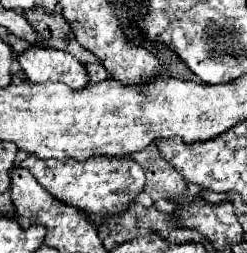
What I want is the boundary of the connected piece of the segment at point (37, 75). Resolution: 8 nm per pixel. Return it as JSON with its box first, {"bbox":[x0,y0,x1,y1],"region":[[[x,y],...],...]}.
{"bbox":[19,46,89,88],"region":[[[31,46],[19,54],[19,66],[27,82],[55,80],[71,88],[83,88],[89,82],[85,66],[77,58],[55,48]]]}

